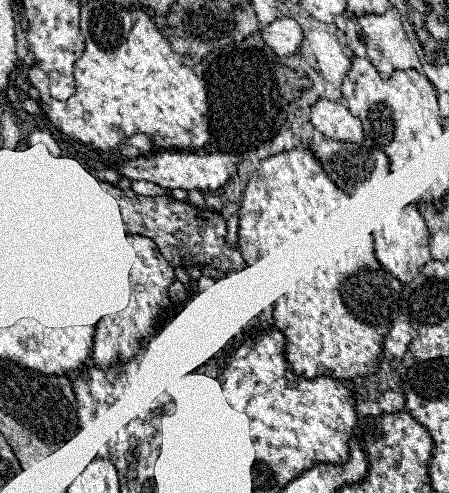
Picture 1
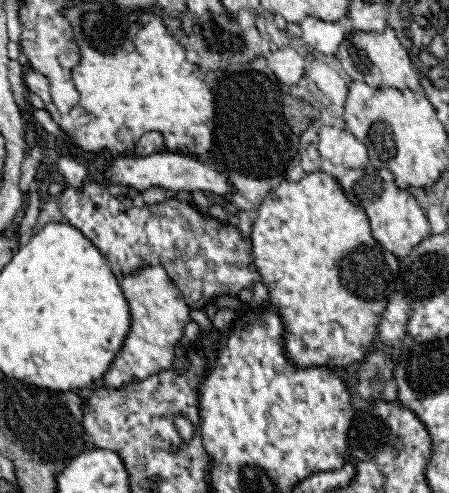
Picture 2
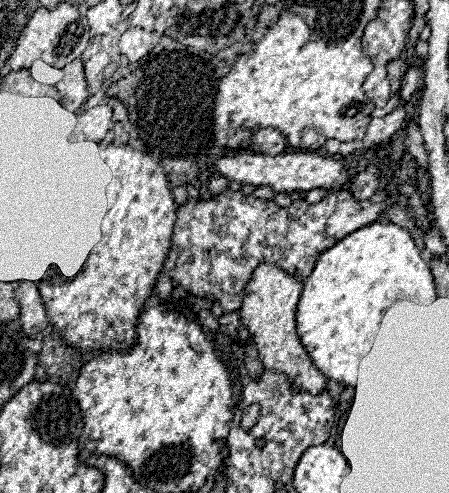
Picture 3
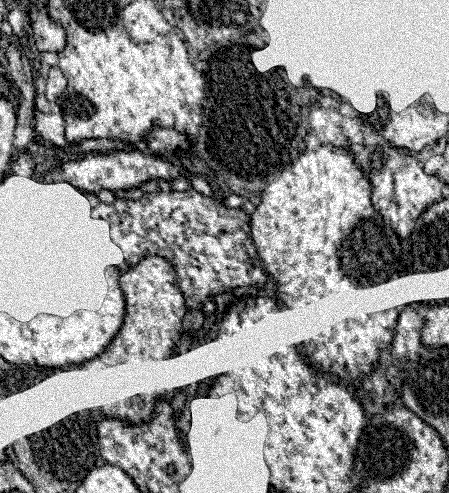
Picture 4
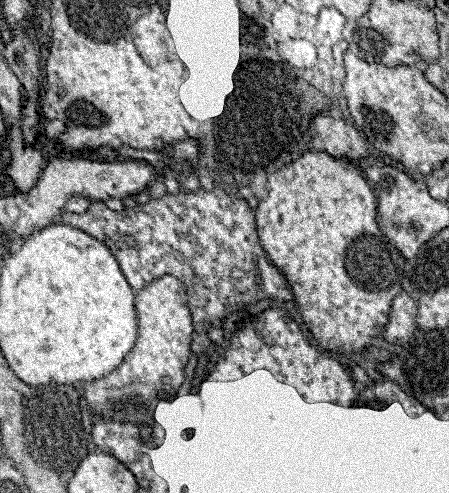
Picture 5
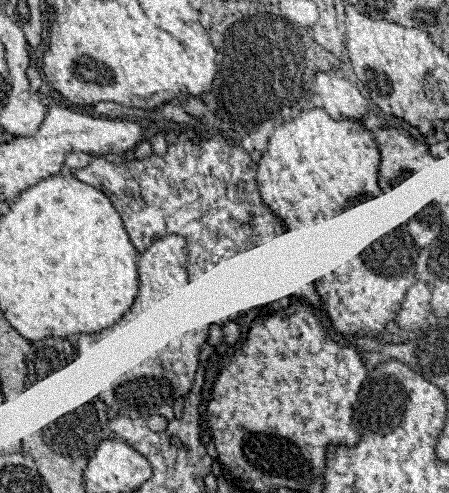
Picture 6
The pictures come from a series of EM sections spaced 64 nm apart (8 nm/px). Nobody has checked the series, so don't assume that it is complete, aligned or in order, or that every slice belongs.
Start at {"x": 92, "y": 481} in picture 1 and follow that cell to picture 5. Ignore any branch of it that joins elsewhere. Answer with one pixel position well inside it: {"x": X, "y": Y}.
{"x": 102, "y": 481}

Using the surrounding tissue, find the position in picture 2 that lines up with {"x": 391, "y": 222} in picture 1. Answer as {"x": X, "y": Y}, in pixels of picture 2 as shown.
{"x": 383, "y": 208}

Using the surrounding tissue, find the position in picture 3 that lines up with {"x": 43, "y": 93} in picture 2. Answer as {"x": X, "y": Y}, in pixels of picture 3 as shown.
{"x": 398, "y": 84}

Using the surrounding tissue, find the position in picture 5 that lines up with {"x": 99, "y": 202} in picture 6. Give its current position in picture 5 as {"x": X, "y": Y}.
{"x": 100, "y": 246}

